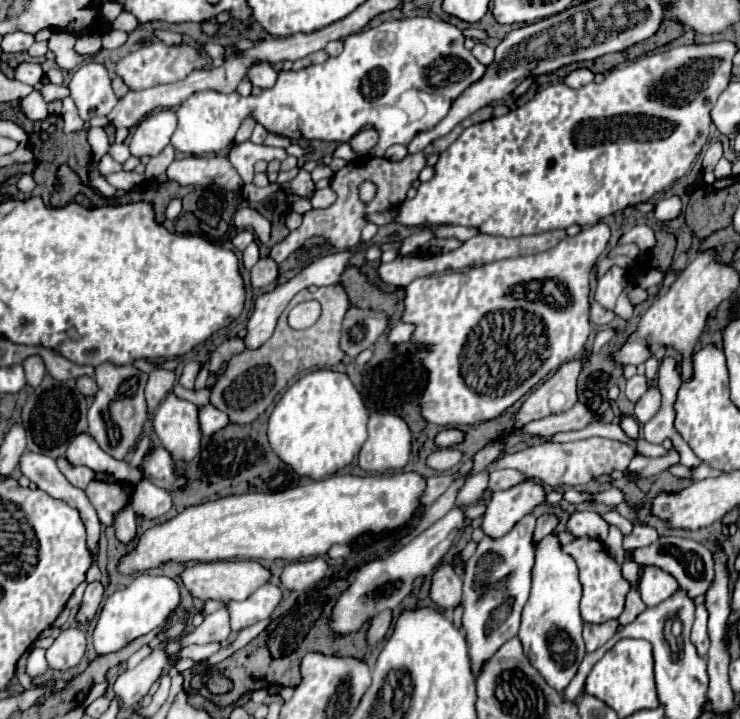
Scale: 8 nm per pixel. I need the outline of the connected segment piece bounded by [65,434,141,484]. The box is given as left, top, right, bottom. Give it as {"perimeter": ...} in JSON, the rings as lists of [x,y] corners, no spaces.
{"perimeter":[[[79,434],[75,440],[71,440],[67,454],[67,462],[71,466],[89,466],[97,474],[111,474],[117,480],[129,480],[131,484],[137,484],[141,480],[141,472],[137,468],[131,468],[123,460],[115,460],[107,456],[95,440],[91,440],[89,434]]]}

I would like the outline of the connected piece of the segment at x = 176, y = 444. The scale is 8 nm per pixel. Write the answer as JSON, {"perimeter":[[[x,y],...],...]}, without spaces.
{"perimeter":[[[173,392],[161,402],[153,418],[153,430],[171,454],[173,462],[191,462],[201,448],[197,406],[179,400]]]}

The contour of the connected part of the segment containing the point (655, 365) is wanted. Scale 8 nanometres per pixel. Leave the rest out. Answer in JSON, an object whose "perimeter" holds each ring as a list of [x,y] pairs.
{"perimeter":[[[651,356],[651,360],[645,362],[647,366],[647,372],[645,372],[645,378],[647,378],[647,388],[655,386],[655,376],[657,376],[657,370],[659,370],[659,362],[655,356]]]}

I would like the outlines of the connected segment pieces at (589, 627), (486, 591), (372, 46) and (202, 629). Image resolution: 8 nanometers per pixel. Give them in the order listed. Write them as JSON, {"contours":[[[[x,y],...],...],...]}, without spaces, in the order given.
{"contours":[[[[609,620],[607,624],[585,624],[583,628],[583,640],[587,646],[587,652],[593,652],[597,648],[601,648],[603,644],[607,644],[617,630],[617,620]]],[[[527,514],[507,536],[503,536],[503,540],[487,540],[485,536],[465,566],[461,628],[467,638],[469,662],[475,678],[483,672],[483,666],[493,658],[493,654],[519,632],[521,610],[529,598],[531,568],[535,562],[531,540],[533,530],[535,516]]],[[[403,18],[383,22],[377,28],[351,34],[343,40],[343,52],[335,58],[327,58],[323,64],[313,64],[303,70],[279,72],[279,80],[273,88],[263,90],[261,96],[241,96],[239,92],[221,94],[215,90],[203,90],[191,94],[177,108],[177,130],[171,136],[171,144],[183,154],[217,154],[233,142],[241,122],[253,118],[267,132],[287,136],[291,140],[325,140],[325,142],[349,142],[361,128],[373,126],[379,132],[377,156],[385,156],[385,150],[393,144],[407,146],[415,134],[431,130],[449,112],[453,100],[463,94],[465,88],[483,78],[487,66],[479,64],[475,56],[463,46],[463,34],[449,22],[433,18]]],[[[223,606],[221,610],[217,610],[211,616],[205,616],[205,622],[195,628],[193,632],[189,632],[187,636],[183,636],[183,640],[179,640],[179,644],[171,644],[171,648],[167,648],[167,652],[175,654],[179,652],[183,646],[189,644],[209,644],[209,642],[223,642],[227,640],[231,634],[229,628],[229,616],[227,616],[227,608]]]]}

